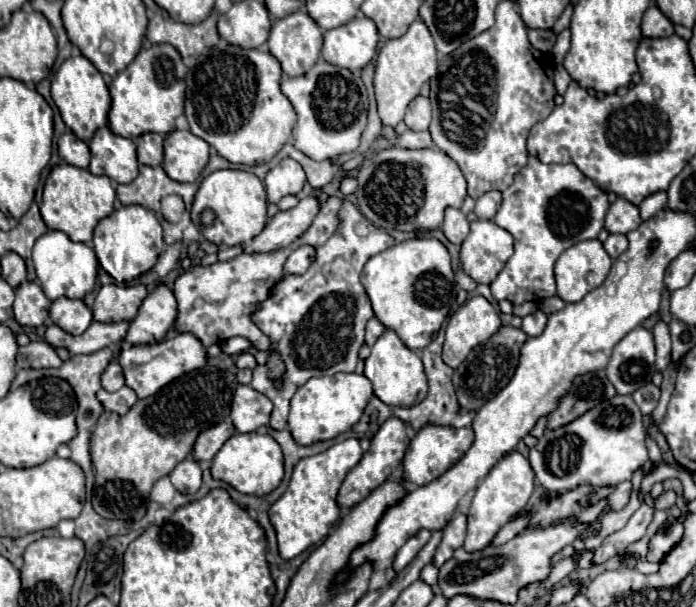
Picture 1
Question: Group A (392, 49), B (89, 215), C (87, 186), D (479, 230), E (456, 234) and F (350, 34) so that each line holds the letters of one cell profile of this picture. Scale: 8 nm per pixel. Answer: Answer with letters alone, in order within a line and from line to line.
A
B C
D
E
F

